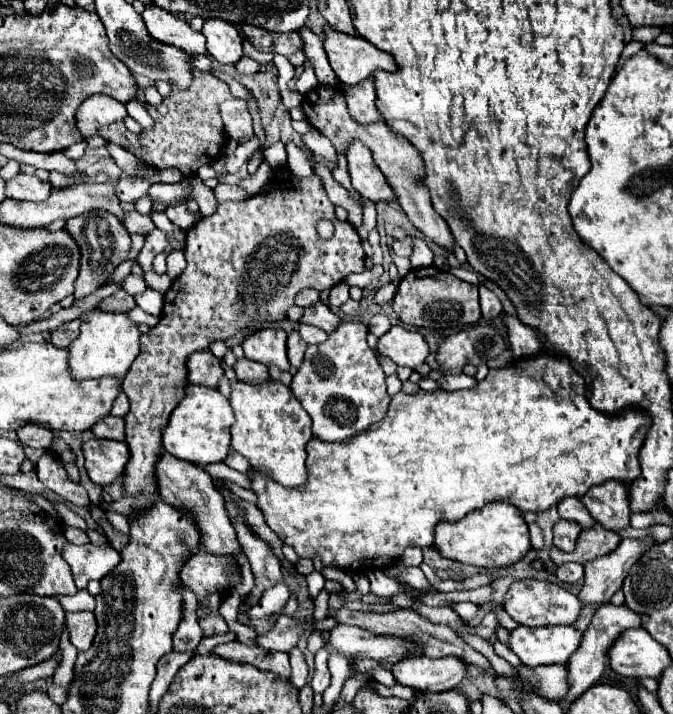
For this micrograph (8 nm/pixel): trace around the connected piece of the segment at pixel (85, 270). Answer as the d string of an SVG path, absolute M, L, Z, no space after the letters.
M95 210L77 218L69 218L63 230L67 230L69 236L75 236L75 242L81 250L81 266L79 266L79 276L75 280L75 300L81 300L87 294L95 292L97 288L105 286L115 266L121 264L123 258L127 256L131 238L125 226L119 222L119 218L105 210Z

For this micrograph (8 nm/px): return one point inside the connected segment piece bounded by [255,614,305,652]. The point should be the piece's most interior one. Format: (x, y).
(286, 632)

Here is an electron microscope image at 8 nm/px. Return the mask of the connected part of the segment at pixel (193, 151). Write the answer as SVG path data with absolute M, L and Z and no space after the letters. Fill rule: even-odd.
M193 70L193 82L187 90L181 90L177 84L171 84L171 96L163 98L161 104L145 104L155 126L143 132L143 142L149 152L149 158L141 160L157 170L177 168L183 176L195 176L199 166L219 160L227 146L227 134L219 114L219 104L229 98L229 86L209 72ZM195 88L203 88L203 94Z

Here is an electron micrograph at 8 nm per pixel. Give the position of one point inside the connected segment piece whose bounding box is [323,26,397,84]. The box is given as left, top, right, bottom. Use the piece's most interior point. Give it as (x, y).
(352, 58)

